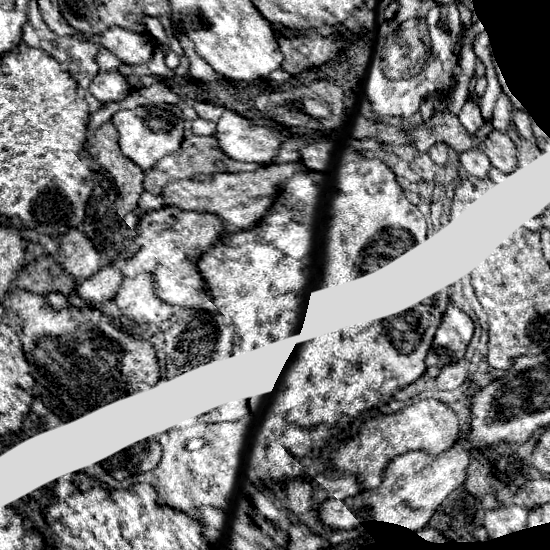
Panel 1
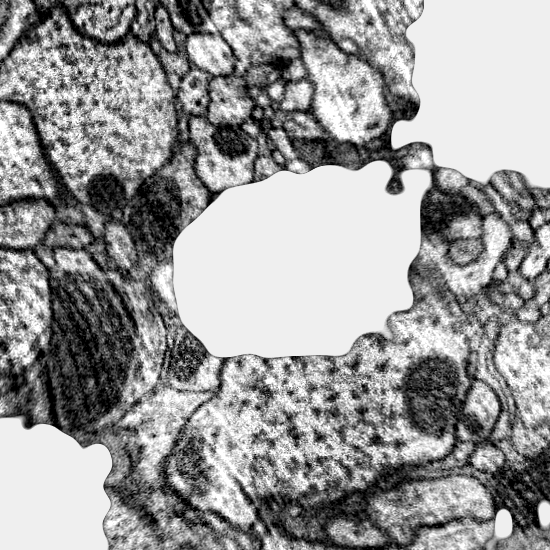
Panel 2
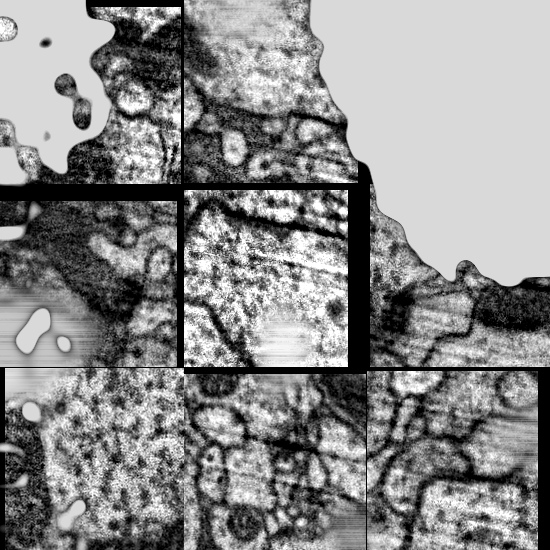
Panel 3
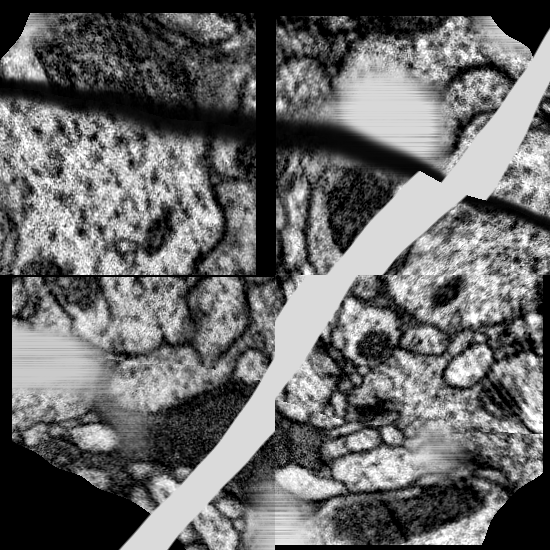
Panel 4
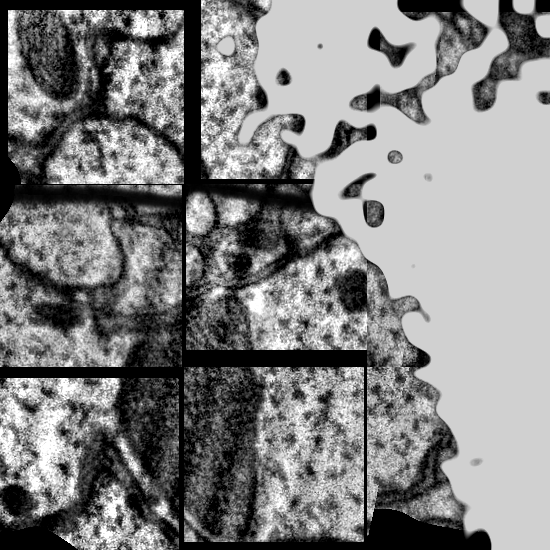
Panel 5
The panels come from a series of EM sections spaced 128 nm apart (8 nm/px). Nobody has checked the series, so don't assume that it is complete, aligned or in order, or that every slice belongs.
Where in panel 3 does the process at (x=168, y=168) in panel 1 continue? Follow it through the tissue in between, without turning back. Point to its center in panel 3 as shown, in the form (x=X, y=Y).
(x=471, y=394)

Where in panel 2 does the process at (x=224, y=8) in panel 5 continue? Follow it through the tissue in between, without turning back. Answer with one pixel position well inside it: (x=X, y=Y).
(x=109, y=113)

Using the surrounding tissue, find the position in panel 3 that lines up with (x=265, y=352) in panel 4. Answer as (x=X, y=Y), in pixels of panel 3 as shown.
(x=511, y=394)

